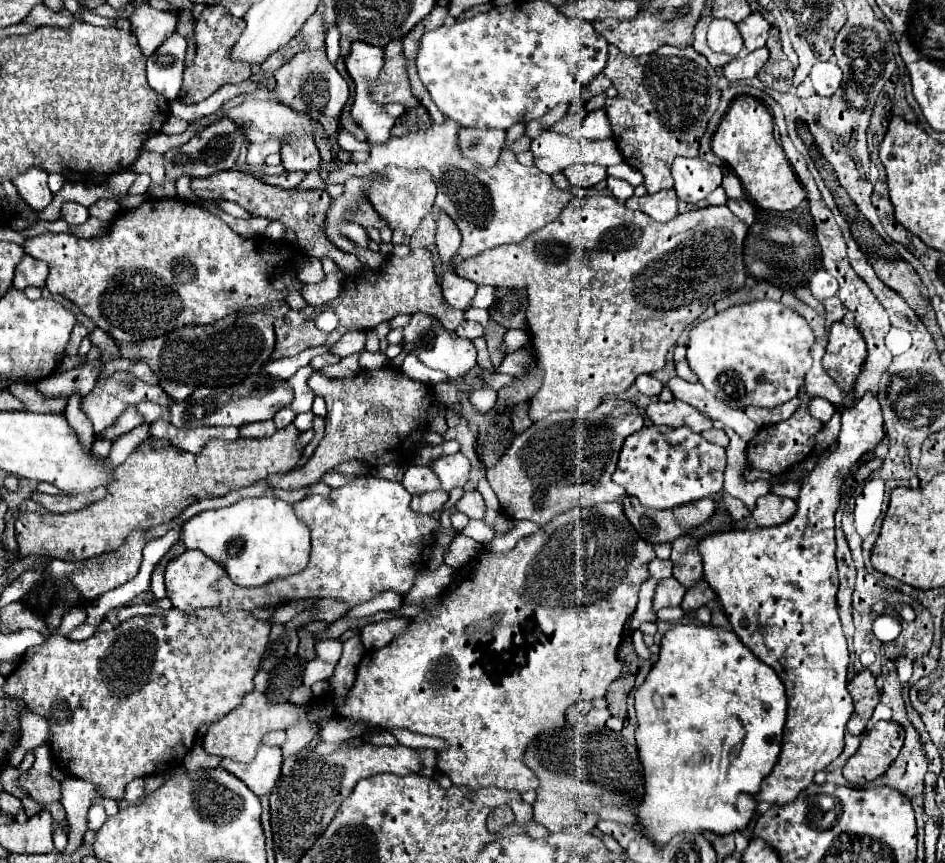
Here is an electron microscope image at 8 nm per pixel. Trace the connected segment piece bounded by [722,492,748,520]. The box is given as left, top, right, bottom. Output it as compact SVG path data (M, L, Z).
M722 494L722 502L726 504L726 510L728 510L728 514L734 518L734 520L742 520L742 518L746 518L748 516L748 508L744 506L744 502L742 500L738 500L738 498L734 498L734 496L730 496L730 494Z

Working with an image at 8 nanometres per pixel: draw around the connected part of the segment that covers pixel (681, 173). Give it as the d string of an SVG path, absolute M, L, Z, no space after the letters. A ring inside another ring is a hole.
M674 158L672 178L678 200L698 204L722 184L722 170L702 158Z

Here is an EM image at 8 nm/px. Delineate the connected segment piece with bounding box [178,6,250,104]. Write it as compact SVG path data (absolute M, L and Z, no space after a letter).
M206 6L200 18L196 20L196 58L190 68L184 72L184 84L180 90L180 102L184 104L196 104L210 94L214 94L224 84L240 84L244 82L250 72L248 66L240 66L238 62L232 62L230 50L236 44L236 38L242 34L246 22L228 14L222 6Z

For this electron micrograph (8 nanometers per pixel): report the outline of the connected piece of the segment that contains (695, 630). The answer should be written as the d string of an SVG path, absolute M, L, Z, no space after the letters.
M676 624L662 636L658 662L646 676L644 684L638 686L638 690L636 690L636 716L638 716L636 744L638 744L640 762L644 762L644 778L646 778L644 802L636 810L632 810L632 814L636 816L636 824L650 838L654 838L658 846L664 846L672 836L676 836L680 832L686 832L686 834L704 834L704 832L730 834L730 832L738 832L738 830L746 828L758 808L754 794L760 790L760 782L768 776L768 772L772 770L772 766L776 764L776 758L780 754L782 730L784 730L784 722L786 722L786 694L784 694L784 686L782 686L780 678L776 678L776 672L770 666L766 666L764 662L760 662L760 658L756 658L752 654L752 650L748 650L732 630L726 630L720 626L702 626L702 624Z

